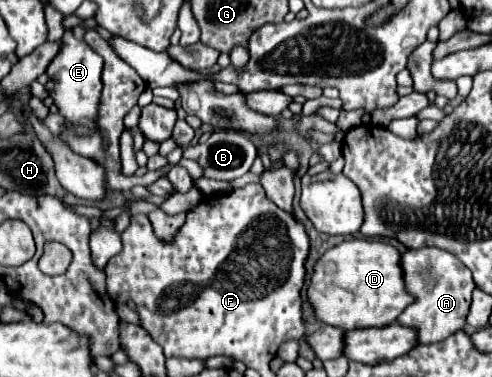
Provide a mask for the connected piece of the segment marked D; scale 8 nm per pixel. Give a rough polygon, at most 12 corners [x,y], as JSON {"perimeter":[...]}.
{"perimeter":[[328,249],[308,297],[344,331],[386,327],[410,303],[398,249]]}

